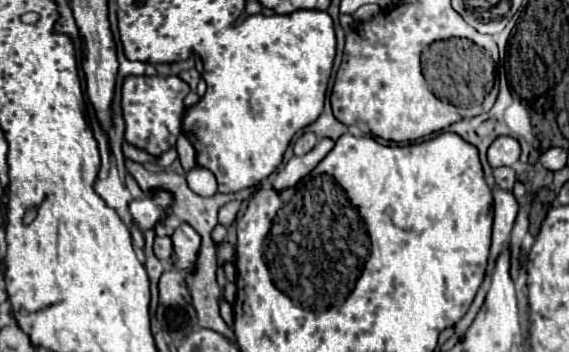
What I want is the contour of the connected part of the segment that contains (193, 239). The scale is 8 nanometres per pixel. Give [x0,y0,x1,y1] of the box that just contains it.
[173,224,199,274]

